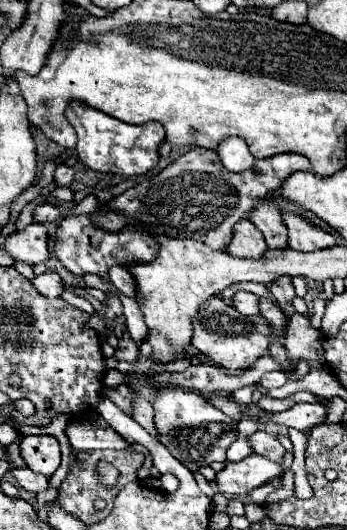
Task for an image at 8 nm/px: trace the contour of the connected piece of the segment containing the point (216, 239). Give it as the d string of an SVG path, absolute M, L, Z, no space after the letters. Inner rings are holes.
M194 147L180 155L176 161L172 161L166 169L154 175L144 175L142 181L126 189L122 195L114 197L108 201L108 209L114 213L120 213L126 219L138 221L136 225L128 223L120 231L104 231L96 227L92 215L66 215L62 223L56 229L56 239L54 239L54 255L60 259L60 263L72 271L74 275L84 275L84 273L96 273L104 281L108 281L108 269L110 267L132 267L136 263L152 263L158 253L158 241L156 241L156 231L164 233L166 237L192 237L194 241L200 241L212 249L226 249L226 245L232 241L232 227L236 221L248 217L248 213L264 201L272 191L278 191L282 181L296 173L296 171L312 171L312 163L306 157L300 157L300 153L282 153L270 159L258 159L248 171L242 173L232 173L224 169L220 163L220 157L216 157L214 151Z

